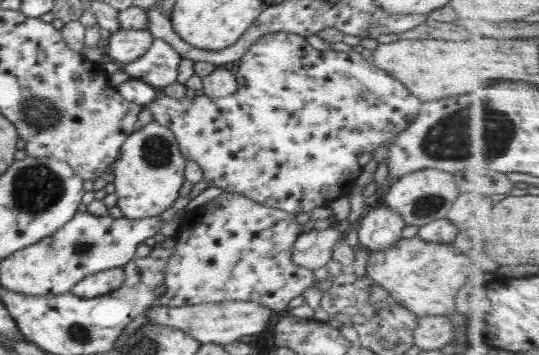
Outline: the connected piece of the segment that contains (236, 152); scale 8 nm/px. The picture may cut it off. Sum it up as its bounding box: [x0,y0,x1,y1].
[146,32,421,214]

